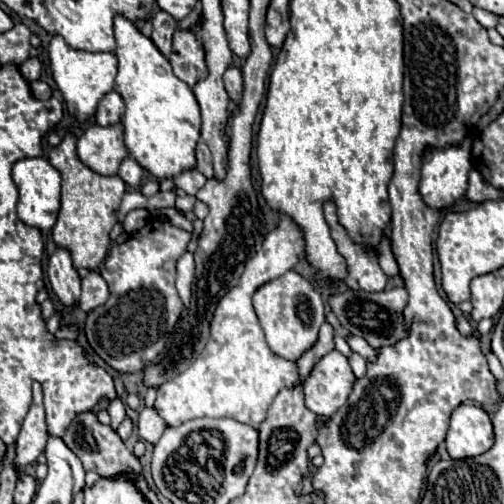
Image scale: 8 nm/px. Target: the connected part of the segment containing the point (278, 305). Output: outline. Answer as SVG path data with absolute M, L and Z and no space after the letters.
M287 271L279 279L257 289L257 293L253 295L253 307L265 331L271 353L275 353L277 357L285 357L287 361L297 361L305 351L315 345L319 327L325 321L321 295L305 277L295 271Z

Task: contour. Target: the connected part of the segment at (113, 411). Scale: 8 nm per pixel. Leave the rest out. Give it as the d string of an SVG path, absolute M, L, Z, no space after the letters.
M115 399L115 401L111 401L111 403L109 403L107 413L109 413L109 417L111 417L111 429L115 429L115 431L117 431L117 427L121 425L121 421L125 419L123 409L125 409L125 405L123 405L123 401L121 401L121 399Z

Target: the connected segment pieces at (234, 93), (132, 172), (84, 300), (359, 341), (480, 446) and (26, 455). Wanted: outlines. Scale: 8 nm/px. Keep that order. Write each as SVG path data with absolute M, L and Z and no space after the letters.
M229 67L223 81L225 81L225 89L229 93L229 99L239 105L241 103L241 93L243 93L243 75L241 75L241 71L235 69L235 67Z
M127 157L121 167L119 167L119 173L117 173L127 185L131 187L139 187L143 183L143 169L139 167L139 163L131 157Z
M89 271L89 275L81 281L81 299L79 299L79 307L83 311L93 311L95 307L103 305L109 297L109 289L105 279L99 275L99 271Z
M349 335L349 347L355 351L355 353L359 353L367 363L373 363L375 359L373 357L377 357L375 355L375 349L363 339L363 337L355 337L355 335Z
M459 405L453 409L445 445L453 459L475 457L489 451L493 445L493 425L487 411L477 405Z
M33 383L33 403L15 443L13 467L17 471L23 471L29 463L35 463L45 449L45 441L47 441L47 425L45 425L43 393L41 385Z

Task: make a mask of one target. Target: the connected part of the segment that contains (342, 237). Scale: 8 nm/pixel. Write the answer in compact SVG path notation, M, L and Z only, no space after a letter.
M325 203L325 219L331 227L339 253L347 259L349 277L345 279L345 285L351 289L361 289L361 291L369 291L369 293L383 291L387 285L387 275L381 271L377 257L373 253L367 253L367 247L355 245L349 239L345 229L337 223L333 203Z

